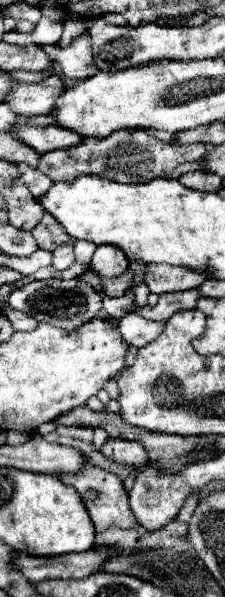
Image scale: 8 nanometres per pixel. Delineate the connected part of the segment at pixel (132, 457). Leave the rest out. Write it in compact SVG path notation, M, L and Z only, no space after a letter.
M107 439L101 447L101 453L107 455L109 459L117 461L117 463L125 463L125 465L135 465L135 467L143 467L145 465L145 459L147 459L147 453L145 453L145 447L135 443L135 441L129 441L129 439Z

